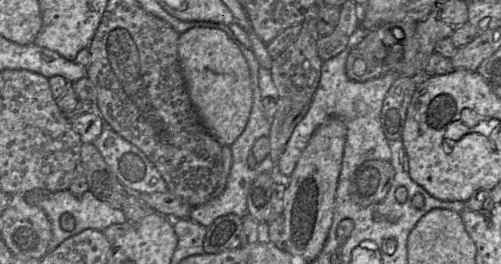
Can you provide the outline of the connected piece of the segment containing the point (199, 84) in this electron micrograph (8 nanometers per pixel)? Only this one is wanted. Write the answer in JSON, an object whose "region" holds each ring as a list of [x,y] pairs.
{"region":[[[195,27],[180,35],[178,56],[188,93],[202,124],[222,146],[232,145],[244,131],[252,108],[251,74],[241,50],[224,31]]]}

